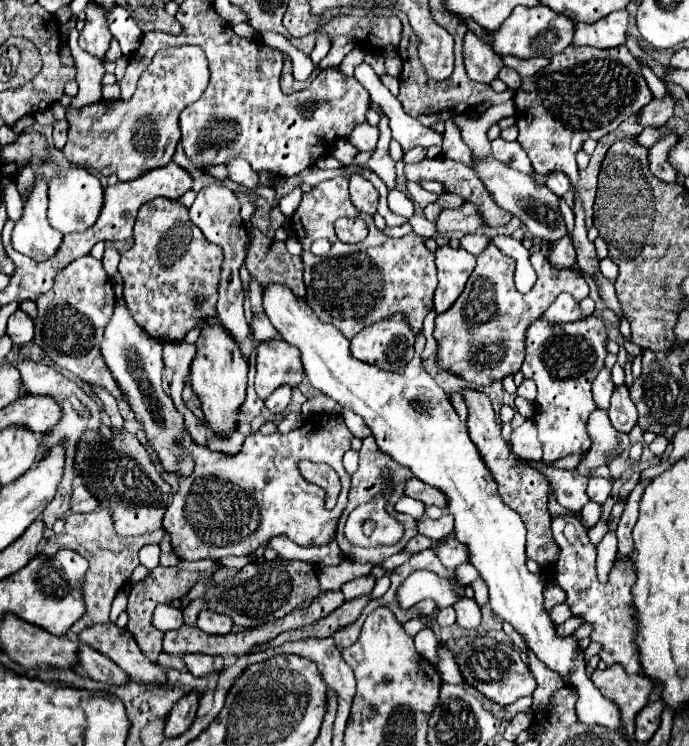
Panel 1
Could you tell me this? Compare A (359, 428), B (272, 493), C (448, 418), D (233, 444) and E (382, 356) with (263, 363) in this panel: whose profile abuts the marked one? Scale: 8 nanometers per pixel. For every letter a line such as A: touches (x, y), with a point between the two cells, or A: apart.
A: apart
B: apart
C: touches (298, 350)
D: apart
E: apart

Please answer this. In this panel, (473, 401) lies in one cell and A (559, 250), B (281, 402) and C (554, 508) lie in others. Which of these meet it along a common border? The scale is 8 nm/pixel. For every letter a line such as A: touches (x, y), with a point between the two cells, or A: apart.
A: apart
B: apart
C: touches (547, 507)

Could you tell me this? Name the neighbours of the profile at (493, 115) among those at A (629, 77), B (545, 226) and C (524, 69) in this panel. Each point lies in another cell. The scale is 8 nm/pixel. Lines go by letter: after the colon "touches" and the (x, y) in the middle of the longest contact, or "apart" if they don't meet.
A: touches (515, 106)
B: touches (480, 156)
C: apart

